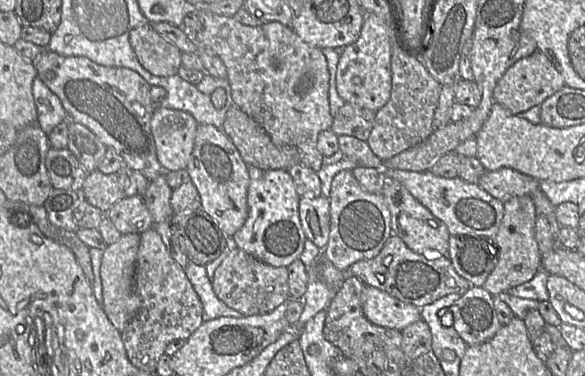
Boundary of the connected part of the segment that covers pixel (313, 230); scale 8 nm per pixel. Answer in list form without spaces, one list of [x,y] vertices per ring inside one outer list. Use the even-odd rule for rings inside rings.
[[[323,195],[301,196],[299,200],[299,218],[306,239],[320,249],[324,249],[330,232],[330,203]]]

